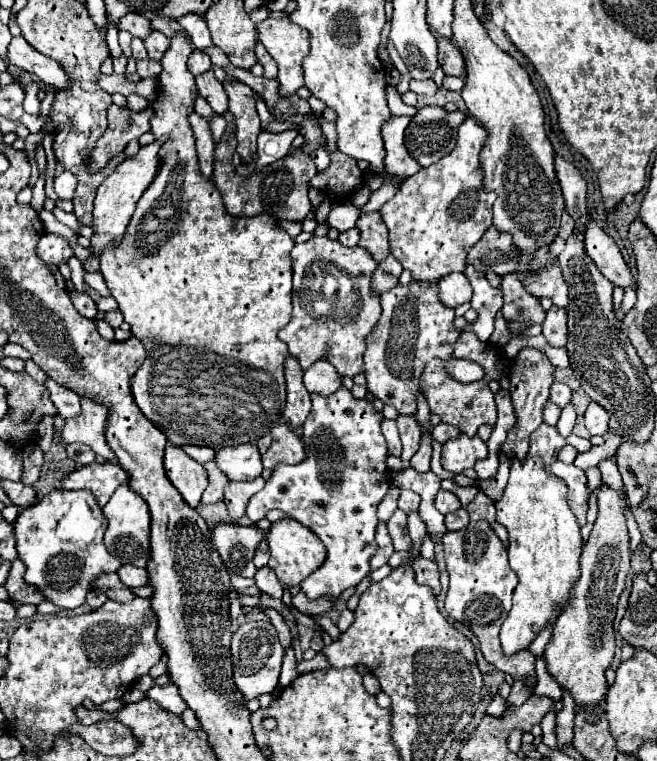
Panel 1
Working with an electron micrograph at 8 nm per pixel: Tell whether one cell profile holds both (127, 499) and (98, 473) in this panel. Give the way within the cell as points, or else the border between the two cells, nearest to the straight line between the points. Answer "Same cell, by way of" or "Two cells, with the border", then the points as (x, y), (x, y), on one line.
Two cells, with the border (102, 507), (108, 503), (108, 500), (110, 500), (110, 498), (114, 495), (114, 492), (119, 487), (122, 487), (124, 484), (127, 484)

